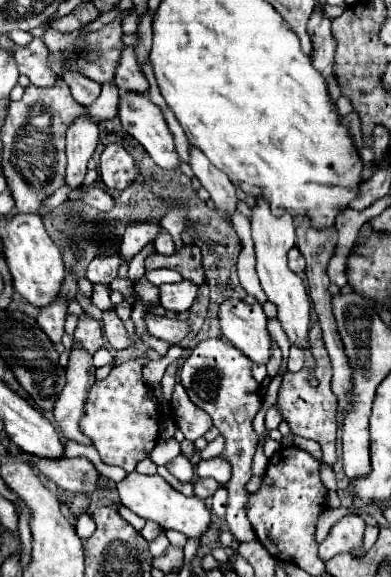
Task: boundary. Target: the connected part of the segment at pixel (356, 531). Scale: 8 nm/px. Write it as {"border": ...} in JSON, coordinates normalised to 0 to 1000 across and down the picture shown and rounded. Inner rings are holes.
{"border":[[[887,893],[867,906],[852,910],[841,931],[821,941],[816,962],[821,969],[847,969],[847,951],[872,951],[872,958],[908,958],[928,945],[934,903],[913,893]]]}

